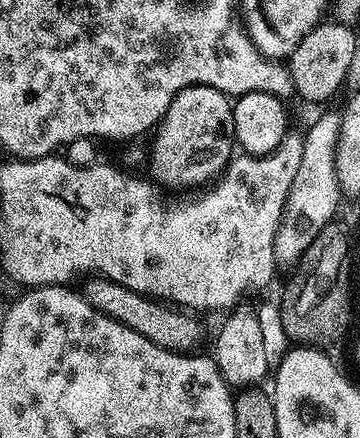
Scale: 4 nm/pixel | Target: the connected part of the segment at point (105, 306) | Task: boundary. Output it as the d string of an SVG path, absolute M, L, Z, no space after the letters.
M89 278L83 287L85 301L104 316L110 316L115 322L143 334L155 346L163 346L169 352L189 354L201 340L201 324L196 315L185 310L178 310L157 298L141 296L135 290L123 286L114 280L104 278Z

